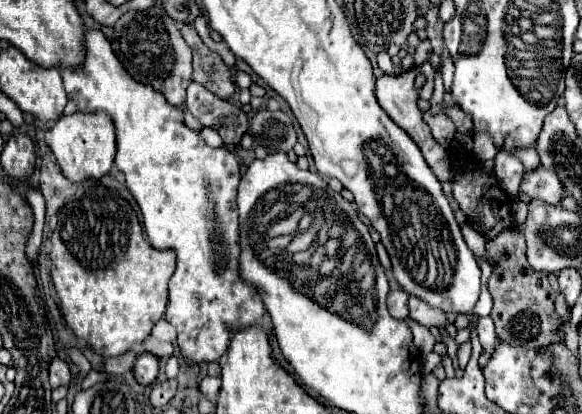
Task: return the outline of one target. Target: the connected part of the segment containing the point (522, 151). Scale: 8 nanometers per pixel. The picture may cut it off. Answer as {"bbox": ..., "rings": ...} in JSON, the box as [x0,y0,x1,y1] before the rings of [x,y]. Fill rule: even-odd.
{"bbox":[513,142,539,170],"rings":[[[535,142],[527,148],[515,148],[513,154],[525,164],[525,170],[533,170],[539,166],[539,156],[537,156],[537,150],[535,150]]]}

